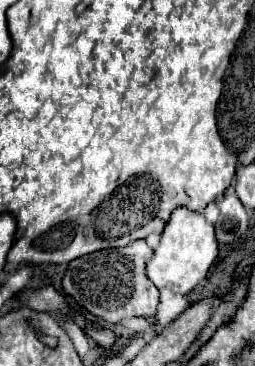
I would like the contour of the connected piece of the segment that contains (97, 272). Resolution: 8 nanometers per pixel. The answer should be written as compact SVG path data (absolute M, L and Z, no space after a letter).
M135 240L123 248L97 250L73 260L63 276L63 290L89 314L105 322L119 324L125 318L153 318L159 306L159 290L145 276L145 262L153 256L153 248L145 240Z

